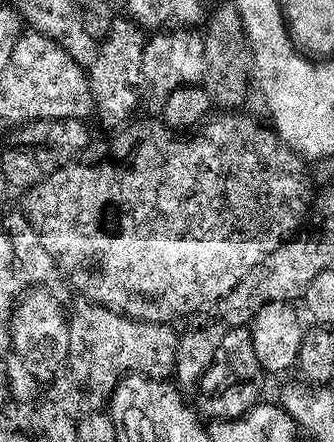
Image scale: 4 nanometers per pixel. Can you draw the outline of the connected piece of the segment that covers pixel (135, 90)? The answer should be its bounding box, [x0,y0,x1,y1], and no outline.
[88,17,147,129]

